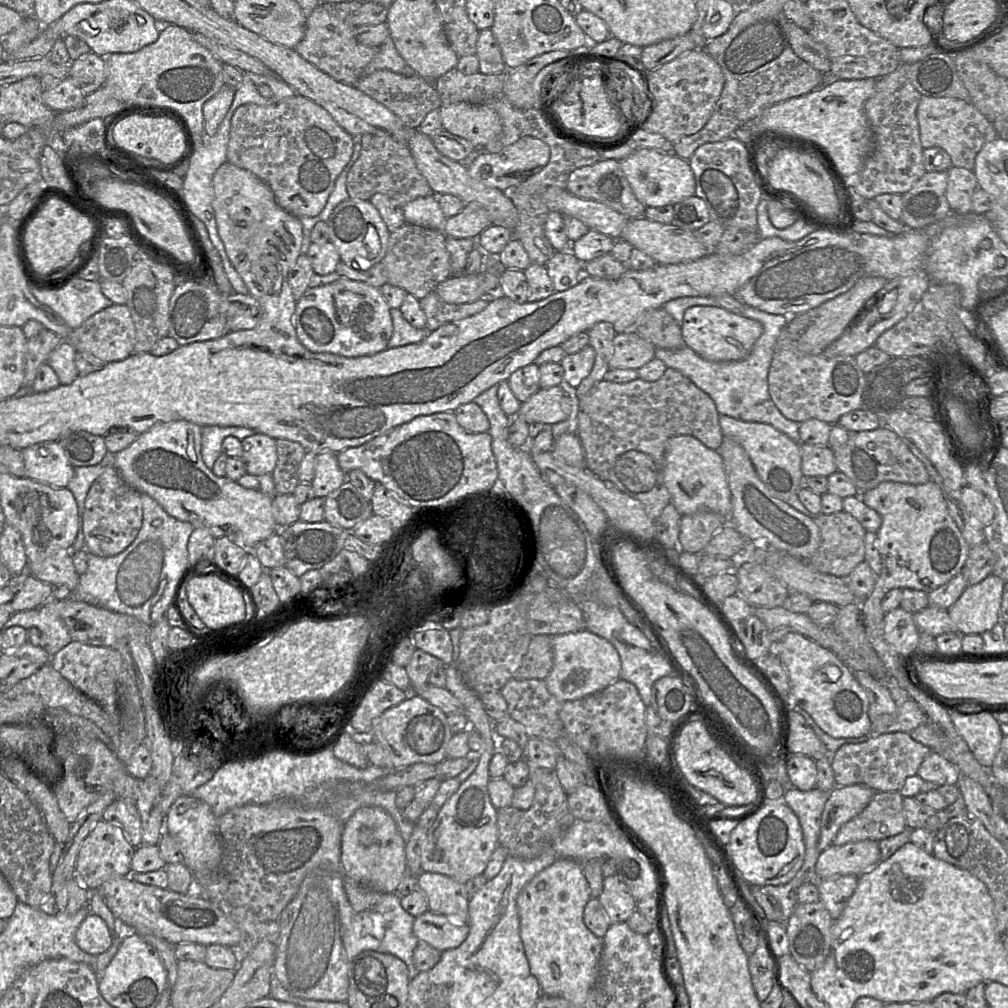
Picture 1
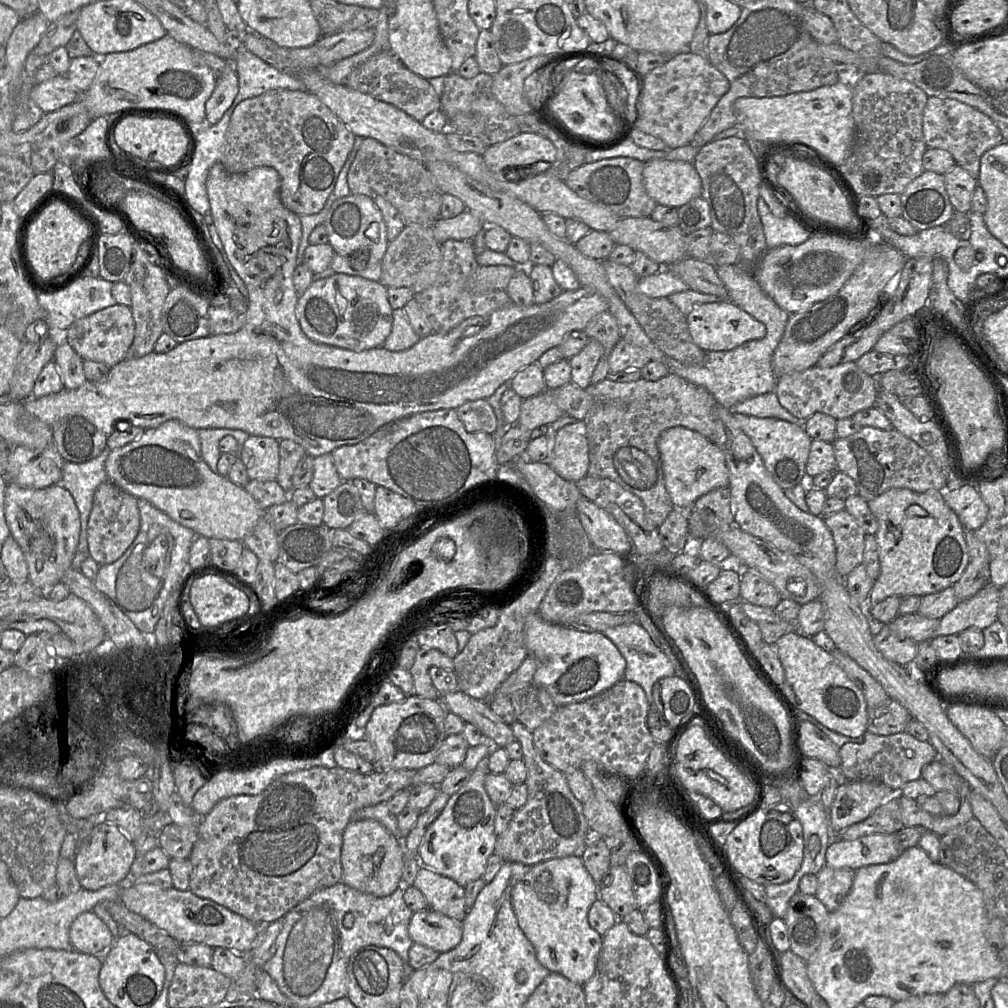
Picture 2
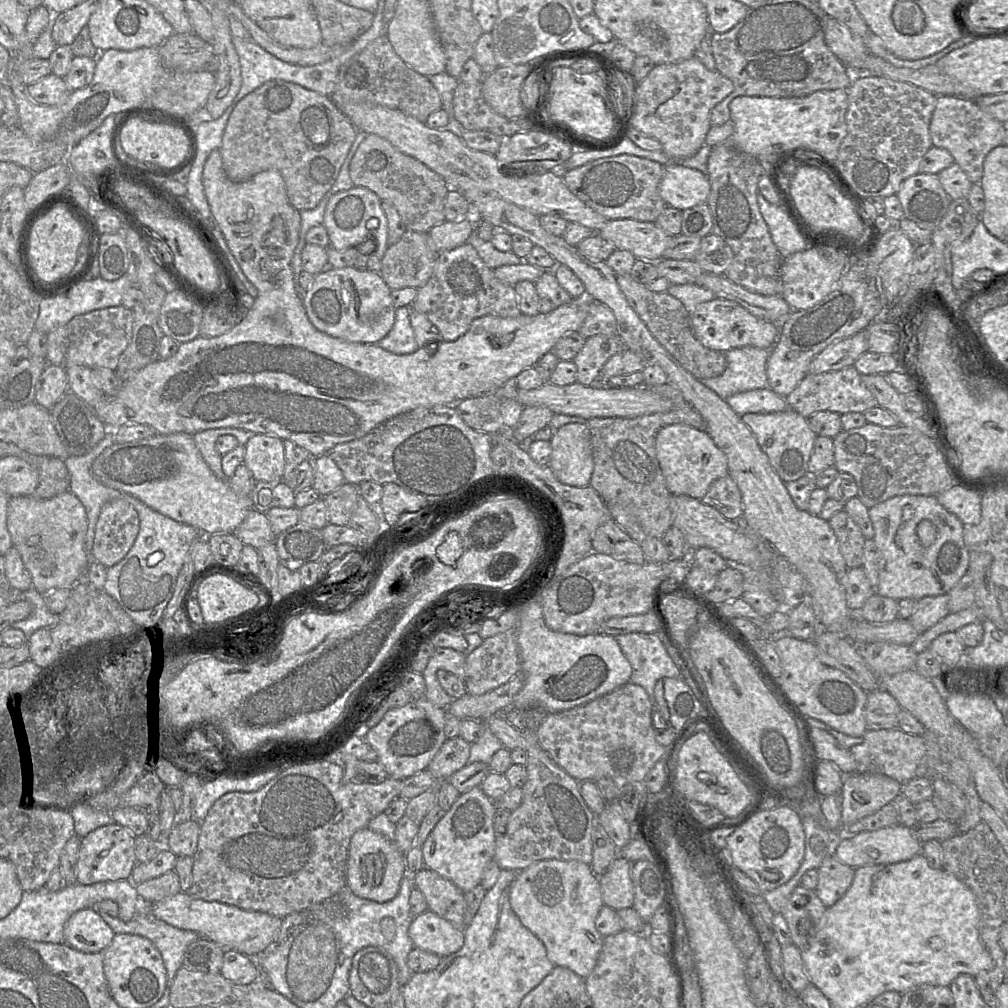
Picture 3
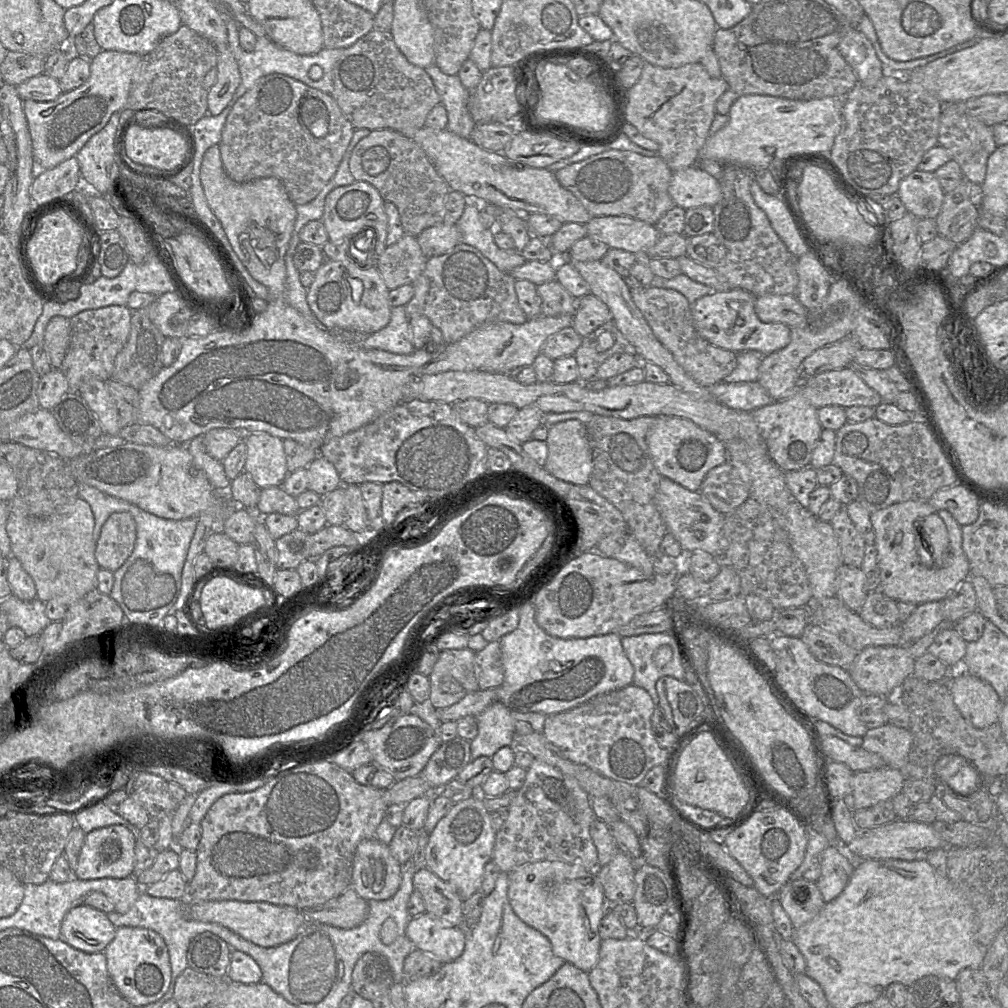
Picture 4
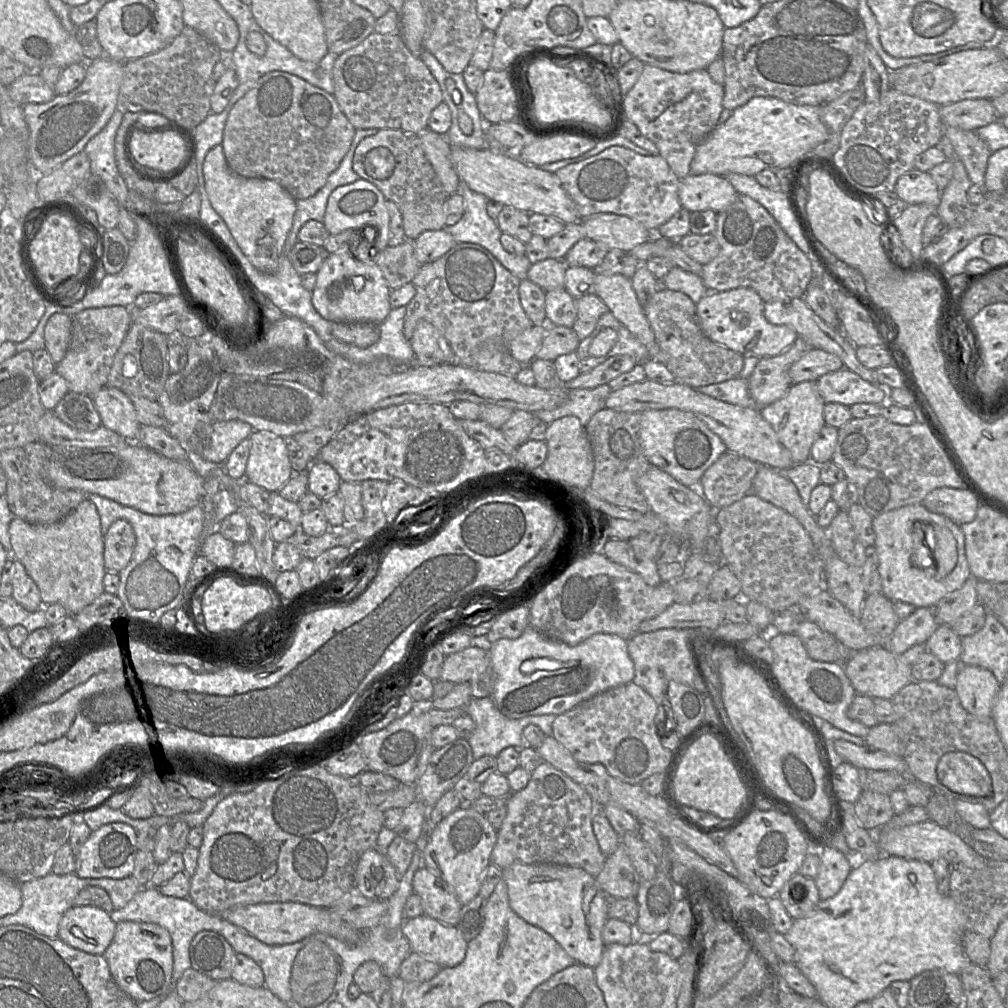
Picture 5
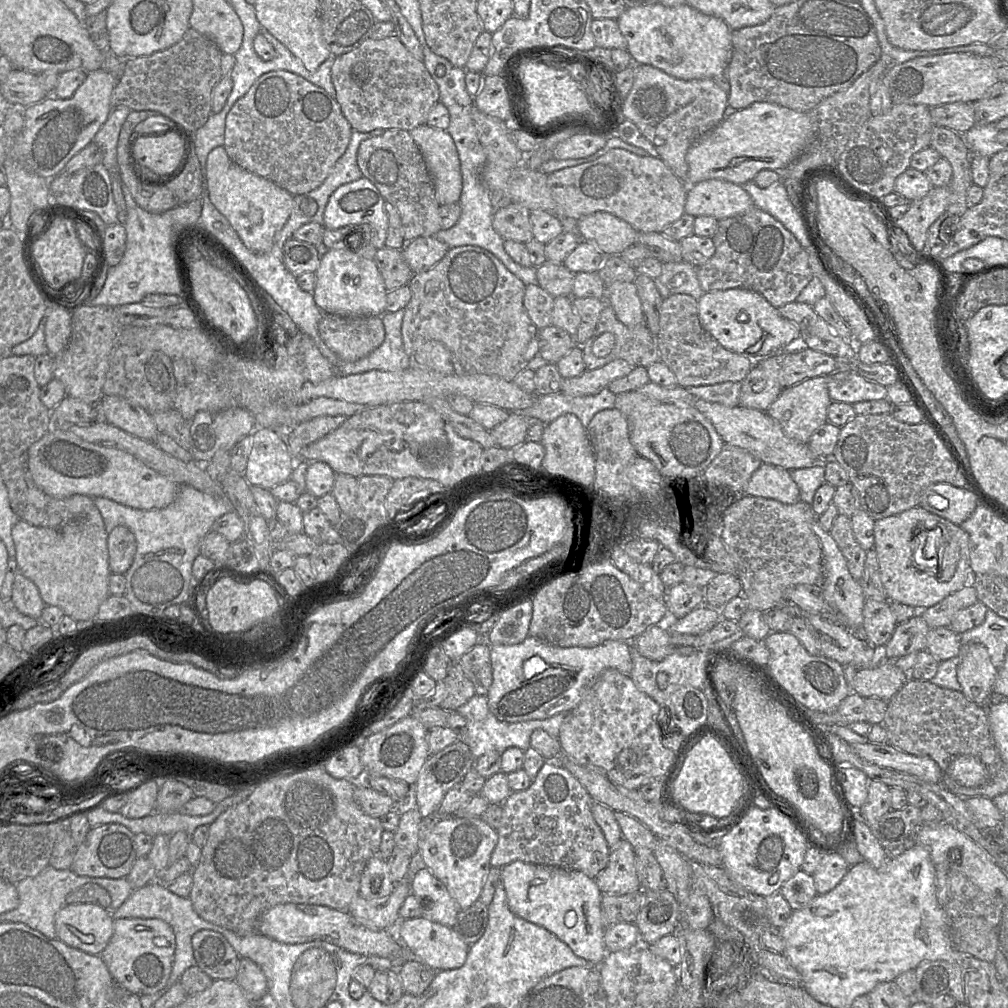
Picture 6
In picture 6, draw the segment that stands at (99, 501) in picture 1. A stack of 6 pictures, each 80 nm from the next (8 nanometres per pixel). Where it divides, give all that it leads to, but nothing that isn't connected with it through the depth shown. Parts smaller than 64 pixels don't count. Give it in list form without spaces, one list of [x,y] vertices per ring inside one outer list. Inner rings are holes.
[[[116,526],[107,538],[108,562],[111,573],[125,574],[133,563],[136,540],[126,526]]]

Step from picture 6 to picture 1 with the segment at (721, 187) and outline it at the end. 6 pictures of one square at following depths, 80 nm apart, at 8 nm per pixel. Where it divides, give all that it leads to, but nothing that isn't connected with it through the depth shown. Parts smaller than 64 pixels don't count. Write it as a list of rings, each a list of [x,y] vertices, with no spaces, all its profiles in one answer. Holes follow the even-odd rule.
[[[636,148],[619,162],[634,195],[645,207],[674,205],[695,195],[695,178],[688,160],[684,160],[673,153]]]

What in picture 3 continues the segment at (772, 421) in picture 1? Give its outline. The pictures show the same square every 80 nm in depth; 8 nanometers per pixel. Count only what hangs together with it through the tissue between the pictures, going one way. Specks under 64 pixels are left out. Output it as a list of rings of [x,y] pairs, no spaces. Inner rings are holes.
[[[768,387],[740,392],[726,398],[725,401],[739,416],[746,413],[782,412],[788,409],[785,398]]]

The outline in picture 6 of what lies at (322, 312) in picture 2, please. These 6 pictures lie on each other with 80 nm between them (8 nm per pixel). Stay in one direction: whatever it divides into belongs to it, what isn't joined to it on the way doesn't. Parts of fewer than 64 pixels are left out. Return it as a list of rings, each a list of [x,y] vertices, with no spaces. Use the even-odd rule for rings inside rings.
[[[350,234],[344,239],[343,245],[335,246],[328,250],[328,252],[320,258],[319,267],[316,270],[316,284],[313,291],[313,298],[316,305],[323,311],[323,313],[332,313],[332,314],[339,314],[339,315],[348,315],[348,316],[382,316],[386,310],[386,299],[388,290],[385,287],[384,279],[376,265],[375,260],[367,259],[358,254],[356,250],[362,248],[364,246],[363,238],[362,242],[358,240],[353,234]]]

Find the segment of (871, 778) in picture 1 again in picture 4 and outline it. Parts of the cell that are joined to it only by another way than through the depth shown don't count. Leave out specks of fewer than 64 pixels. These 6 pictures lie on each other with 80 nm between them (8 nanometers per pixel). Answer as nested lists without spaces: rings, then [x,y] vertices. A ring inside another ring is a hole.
[[[886,723],[868,729],[863,738],[861,747],[880,755],[886,767],[905,771],[913,743],[913,734],[909,729]]]

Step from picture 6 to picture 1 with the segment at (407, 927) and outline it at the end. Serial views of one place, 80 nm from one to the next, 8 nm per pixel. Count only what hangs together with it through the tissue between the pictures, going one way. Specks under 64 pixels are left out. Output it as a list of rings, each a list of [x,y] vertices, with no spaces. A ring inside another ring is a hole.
[[[428,910],[415,917],[413,932],[420,942],[444,952],[460,946],[468,936],[468,923],[452,924],[450,917]]]

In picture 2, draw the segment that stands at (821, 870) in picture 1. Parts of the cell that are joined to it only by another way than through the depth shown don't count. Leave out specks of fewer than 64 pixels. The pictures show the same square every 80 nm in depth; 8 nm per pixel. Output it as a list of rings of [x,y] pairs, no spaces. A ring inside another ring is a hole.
[[[874,833],[854,840],[837,838],[825,853],[825,865],[857,870],[866,865],[884,864],[900,853],[897,833]]]

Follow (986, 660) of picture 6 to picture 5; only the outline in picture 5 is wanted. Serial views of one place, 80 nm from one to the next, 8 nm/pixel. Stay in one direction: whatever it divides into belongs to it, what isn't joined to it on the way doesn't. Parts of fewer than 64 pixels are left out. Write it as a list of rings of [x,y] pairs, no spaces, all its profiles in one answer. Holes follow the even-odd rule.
[[[964,665],[954,687],[962,706],[977,718],[988,718],[1000,690],[1000,683],[988,669]]]

